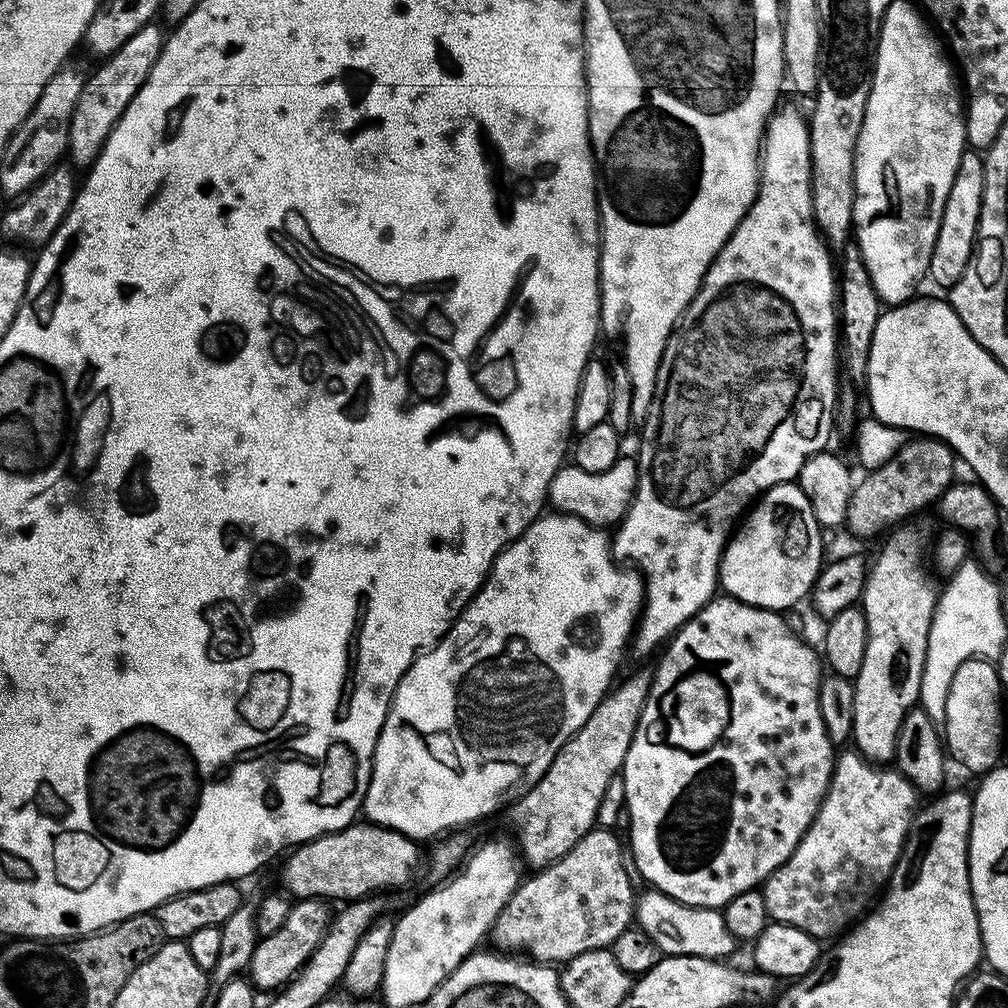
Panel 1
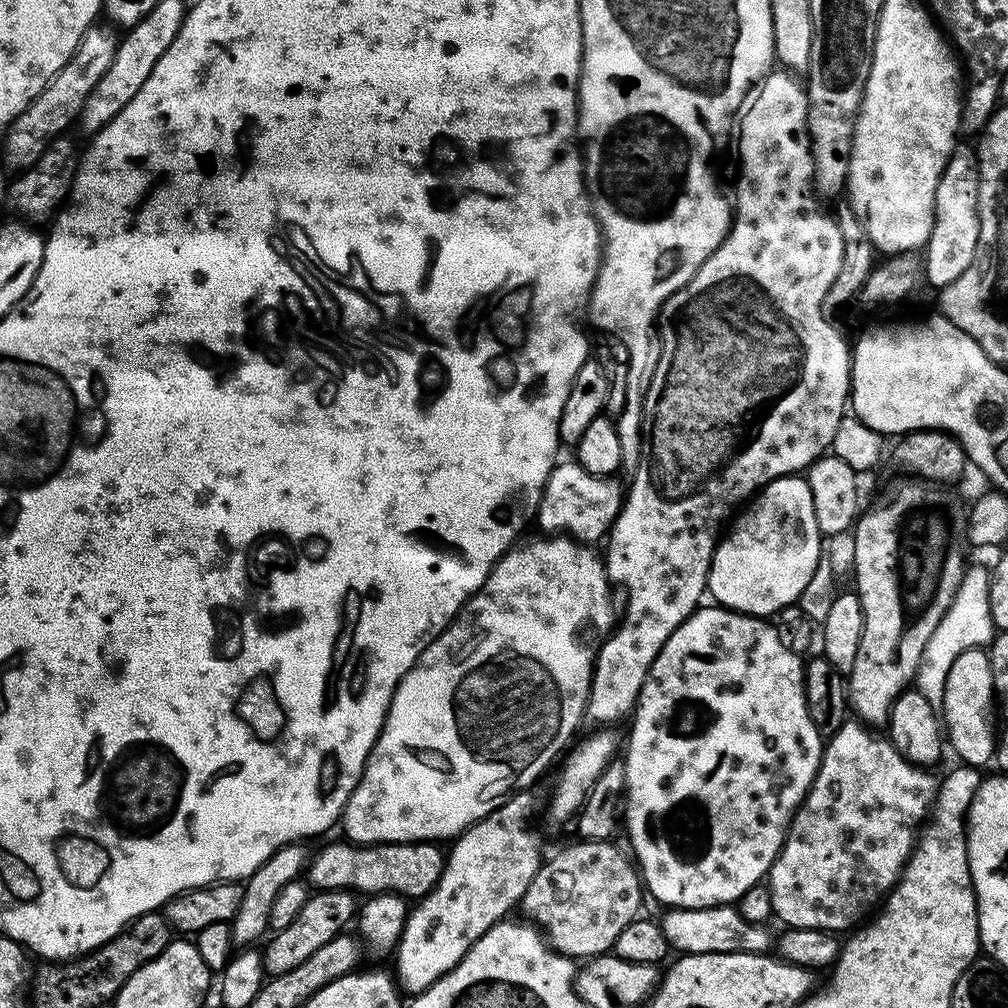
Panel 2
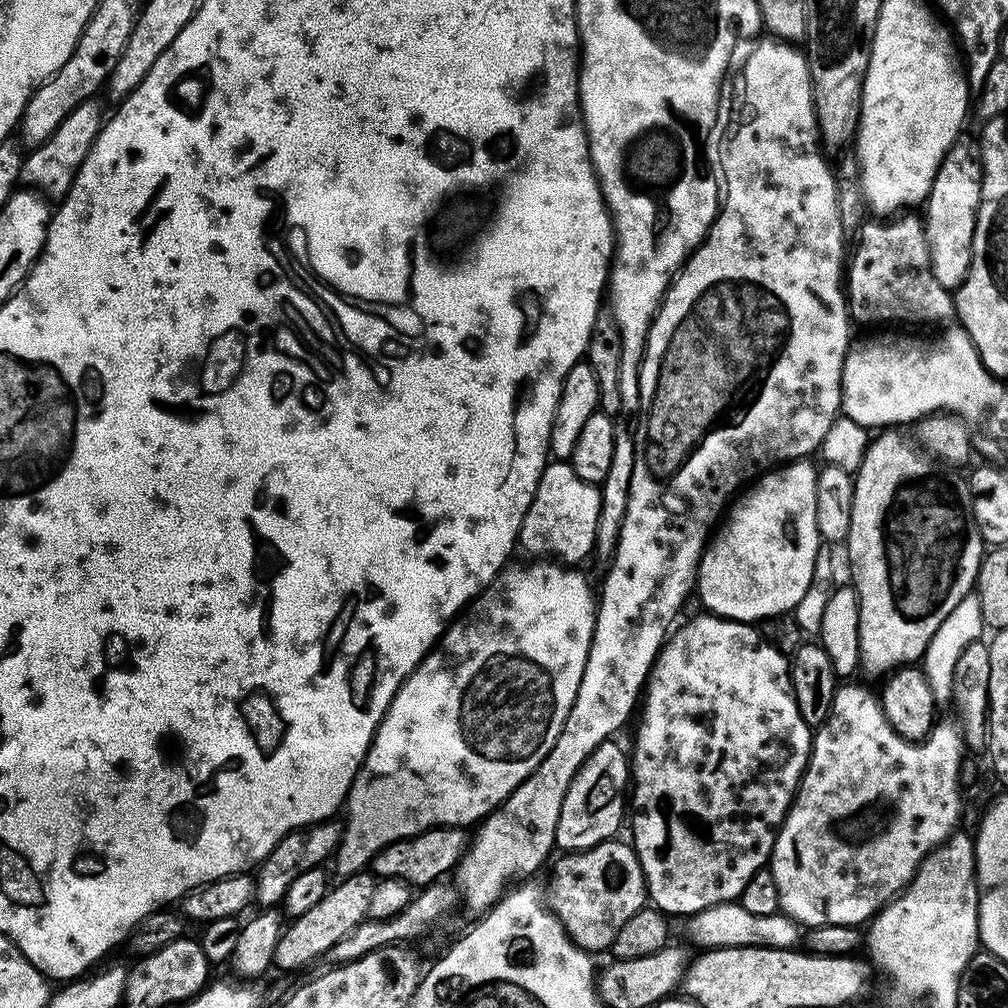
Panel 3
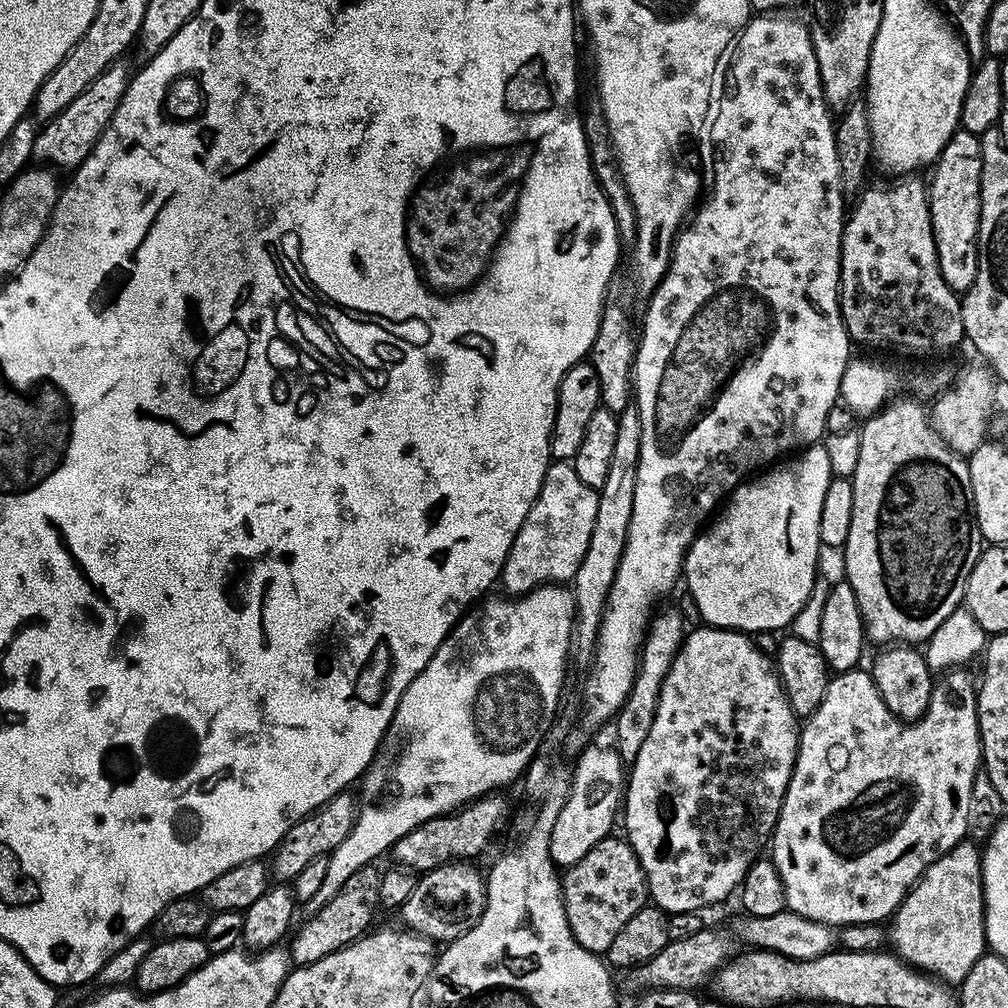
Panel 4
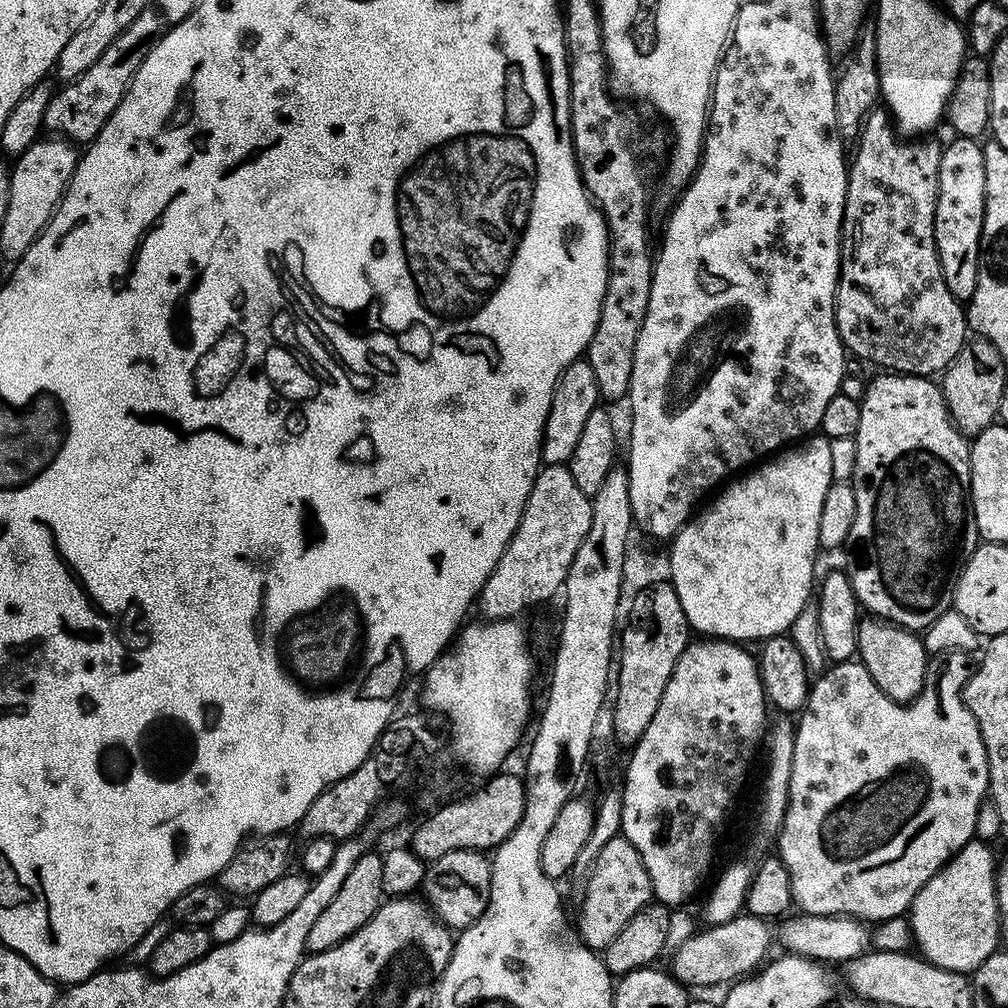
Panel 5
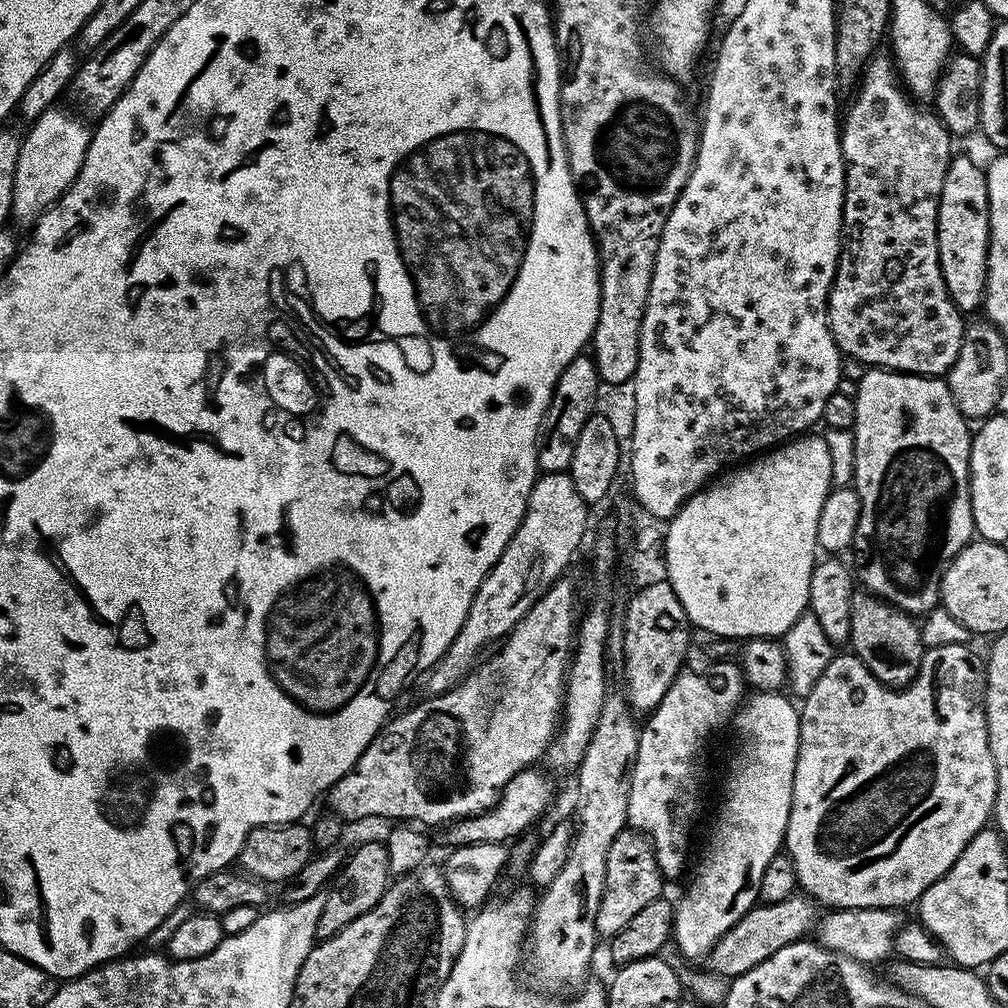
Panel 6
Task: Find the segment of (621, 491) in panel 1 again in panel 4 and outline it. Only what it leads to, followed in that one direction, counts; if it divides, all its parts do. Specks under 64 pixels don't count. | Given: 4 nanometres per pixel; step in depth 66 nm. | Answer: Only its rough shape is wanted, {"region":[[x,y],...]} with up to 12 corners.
{"region":[[549,463],[500,572],[509,597],[570,582],[597,489]]}

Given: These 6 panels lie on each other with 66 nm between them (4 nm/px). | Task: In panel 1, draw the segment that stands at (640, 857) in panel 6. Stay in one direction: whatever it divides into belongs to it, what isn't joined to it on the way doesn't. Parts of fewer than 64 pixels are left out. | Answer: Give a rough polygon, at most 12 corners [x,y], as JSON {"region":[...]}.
{"region":[[593,827],[521,879],[495,947],[563,965],[608,948],[637,893]]}

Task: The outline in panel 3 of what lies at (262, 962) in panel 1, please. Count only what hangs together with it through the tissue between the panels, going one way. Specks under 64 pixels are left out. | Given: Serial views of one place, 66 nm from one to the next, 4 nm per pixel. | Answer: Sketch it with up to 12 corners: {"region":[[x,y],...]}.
{"region":[[357,874],[280,934],[275,967],[304,968],[364,923],[377,881]]}

